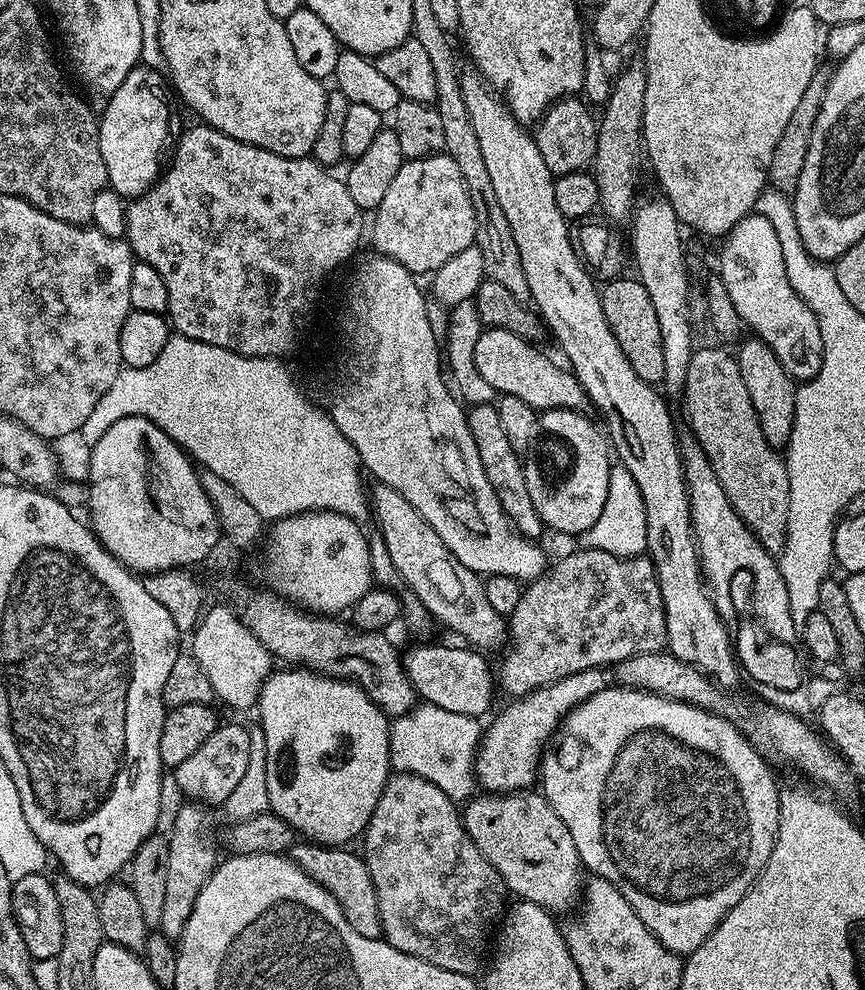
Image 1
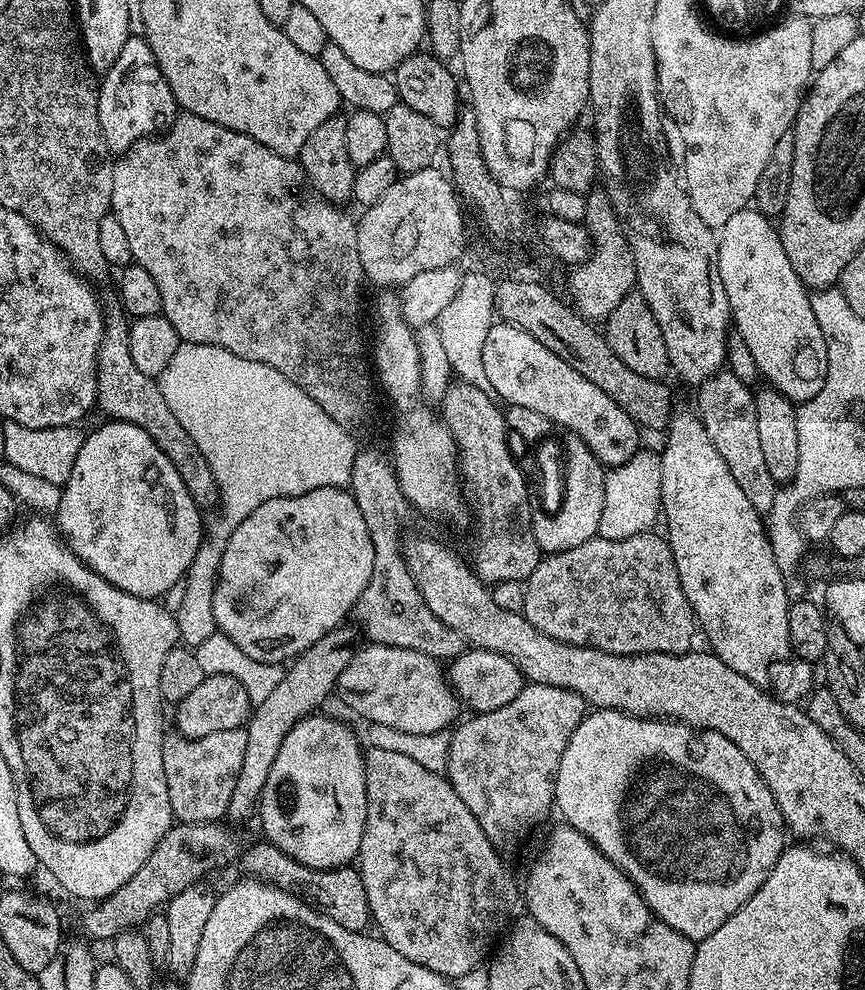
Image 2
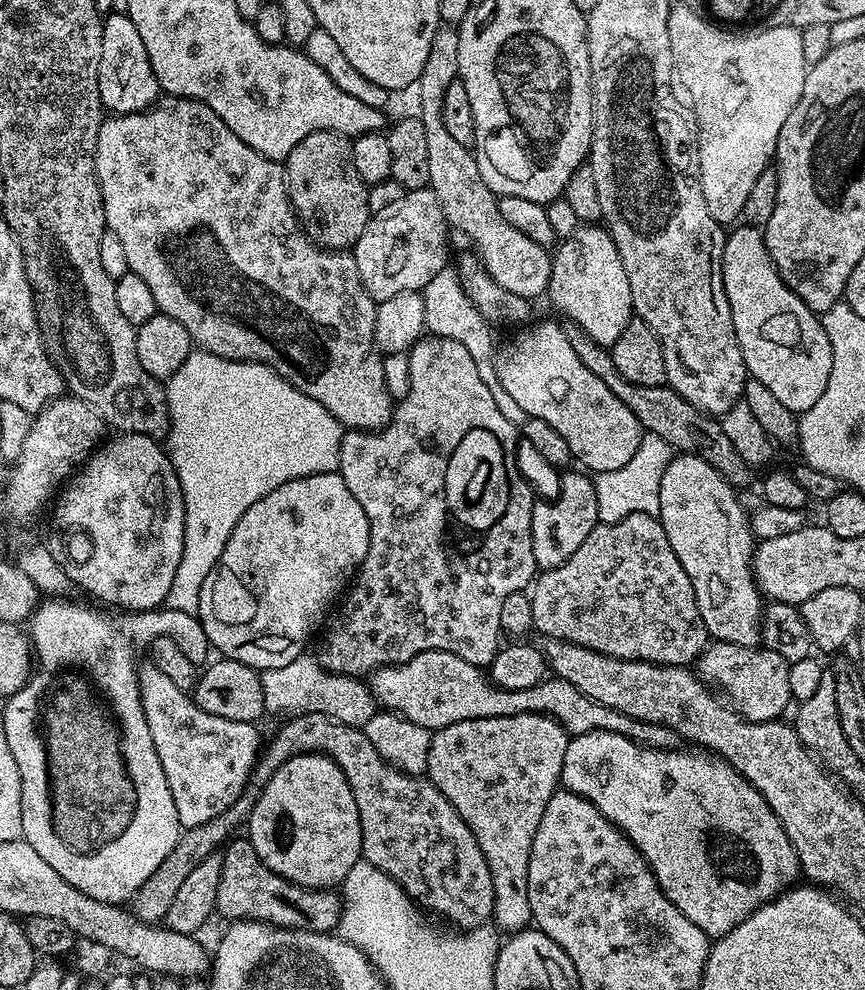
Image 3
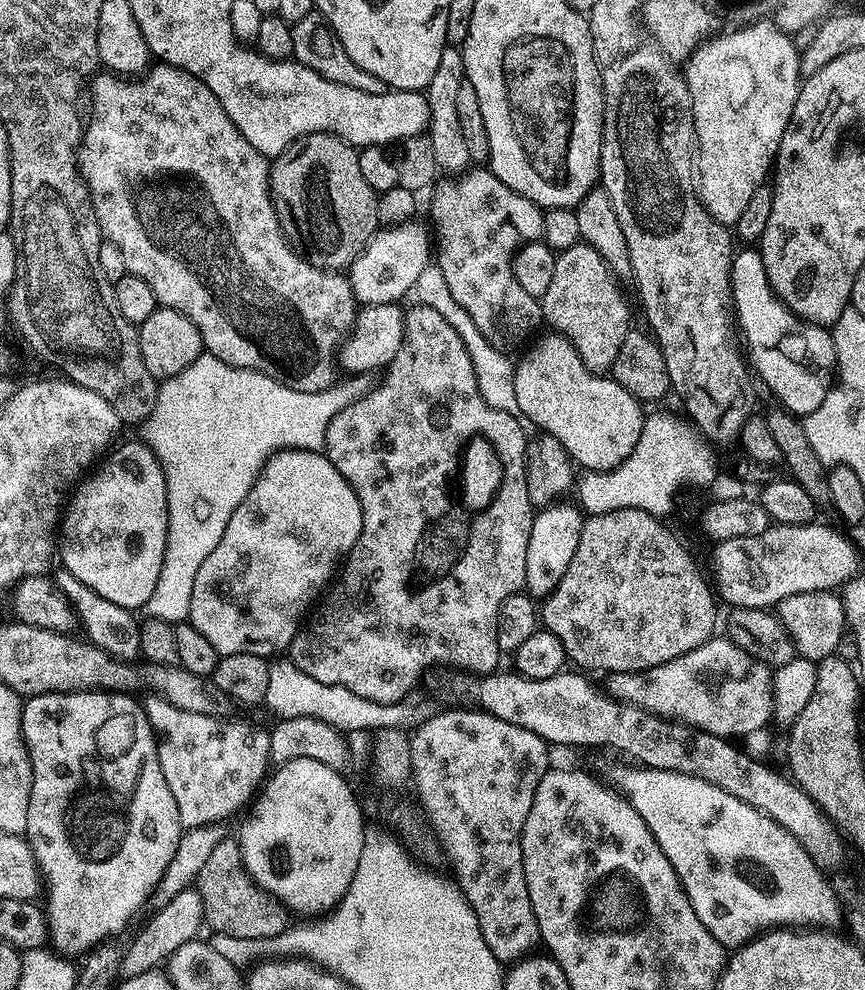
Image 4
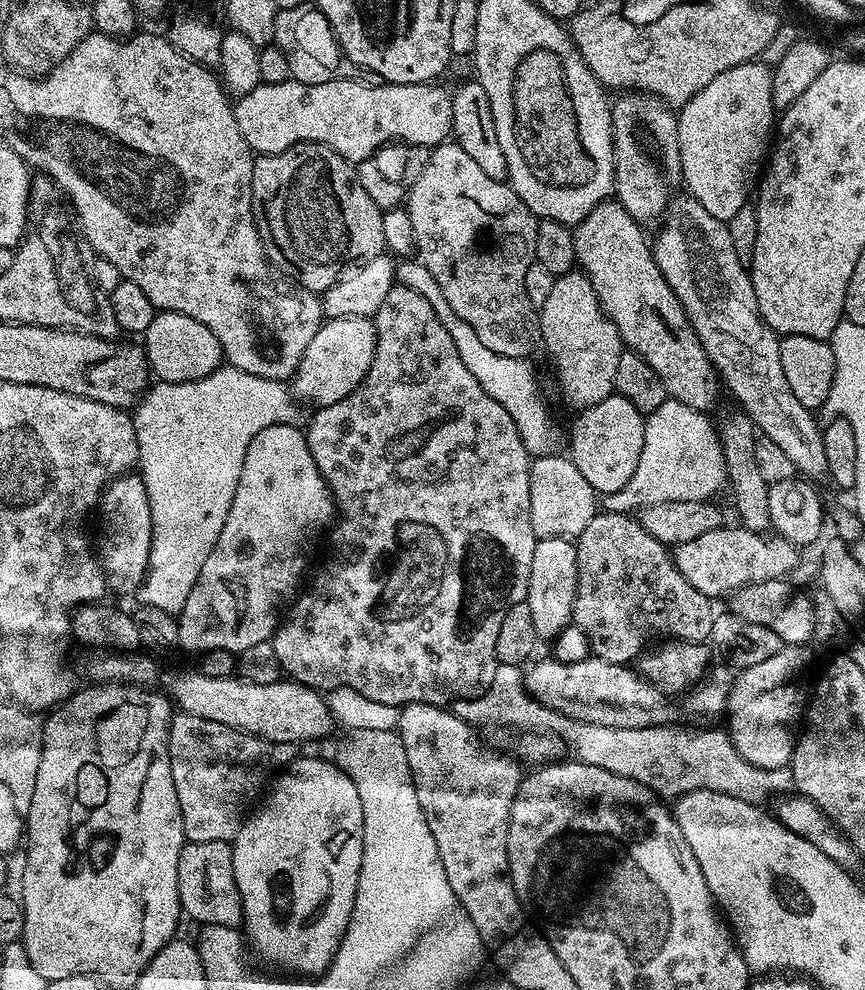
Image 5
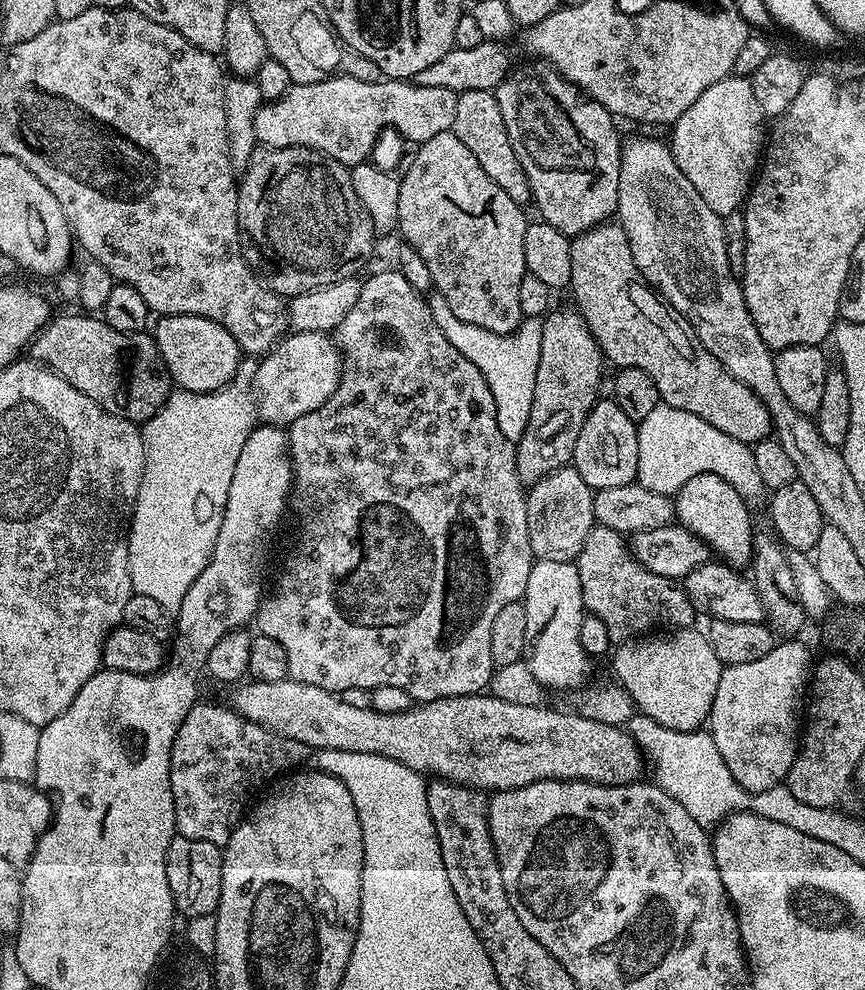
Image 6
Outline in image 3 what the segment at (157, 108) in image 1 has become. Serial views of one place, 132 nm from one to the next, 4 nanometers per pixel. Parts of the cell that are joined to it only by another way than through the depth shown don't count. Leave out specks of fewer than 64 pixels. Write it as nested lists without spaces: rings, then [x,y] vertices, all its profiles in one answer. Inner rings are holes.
[[[112,10],[103,17],[102,58],[100,59],[100,103],[112,114],[127,114],[151,109],[157,103],[162,89],[156,80],[146,45],[138,34],[138,26],[127,11]]]

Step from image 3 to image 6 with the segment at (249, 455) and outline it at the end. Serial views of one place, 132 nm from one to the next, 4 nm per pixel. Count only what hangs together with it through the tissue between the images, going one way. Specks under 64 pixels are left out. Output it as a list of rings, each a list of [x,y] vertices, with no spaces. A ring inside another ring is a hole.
[[[244,362],[236,373],[236,379],[217,392],[173,391],[158,414],[143,421],[144,473],[126,532],[130,582],[135,595],[154,598],[154,602],[170,614],[180,611],[186,590],[190,590],[190,586],[194,586],[194,578],[206,570],[214,542],[218,542],[218,530],[222,526],[222,514],[230,494],[230,478],[234,478],[234,465],[258,420],[252,385],[255,374],[256,364]]]

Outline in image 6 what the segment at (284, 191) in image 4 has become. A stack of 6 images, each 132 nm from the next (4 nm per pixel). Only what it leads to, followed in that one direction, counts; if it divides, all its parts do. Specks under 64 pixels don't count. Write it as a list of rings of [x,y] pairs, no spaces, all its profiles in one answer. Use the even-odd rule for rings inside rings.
[[[256,147],[238,180],[238,226],[247,244],[247,255],[260,259],[260,279],[281,298],[355,277],[364,256],[372,252],[374,232],[358,194],[354,194],[351,171],[313,148]]]

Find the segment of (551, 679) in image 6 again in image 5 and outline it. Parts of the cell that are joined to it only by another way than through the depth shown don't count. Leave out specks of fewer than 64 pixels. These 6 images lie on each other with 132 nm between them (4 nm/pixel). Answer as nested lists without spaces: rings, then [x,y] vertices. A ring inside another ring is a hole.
[[[562,538],[537,539],[534,562],[530,562],[527,604],[530,618],[534,618],[537,637],[554,638],[567,624],[572,623],[574,594],[578,586],[578,554],[573,541]]]

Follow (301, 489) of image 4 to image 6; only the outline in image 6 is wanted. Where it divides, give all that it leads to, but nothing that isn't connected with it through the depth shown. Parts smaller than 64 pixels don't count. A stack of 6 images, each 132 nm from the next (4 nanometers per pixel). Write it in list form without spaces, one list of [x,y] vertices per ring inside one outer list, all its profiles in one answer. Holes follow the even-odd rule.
[[[265,423],[253,427],[242,446],[242,454],[238,454],[234,478],[230,478],[230,494],[226,498],[218,542],[214,542],[206,570],[194,578],[194,586],[186,590],[180,611],[175,613],[172,648],[170,644],[170,655],[160,669],[170,678],[178,674],[180,680],[188,684],[188,694],[198,694],[200,671],[207,660],[209,674],[217,676],[224,684],[235,685],[248,676],[252,636],[232,631],[243,624],[253,623],[265,591],[264,563],[268,560],[268,539],[279,526],[284,512],[286,516],[291,491],[292,459],[288,457],[285,429]]]

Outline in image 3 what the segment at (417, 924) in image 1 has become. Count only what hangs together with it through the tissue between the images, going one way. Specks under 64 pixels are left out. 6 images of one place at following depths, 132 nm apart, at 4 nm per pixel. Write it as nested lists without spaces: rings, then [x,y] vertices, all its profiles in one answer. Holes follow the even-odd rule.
[[[297,712],[285,720],[288,721],[261,751],[244,793],[222,814],[210,816],[201,824],[181,831],[174,850],[166,854],[162,866],[158,866],[136,891],[130,904],[132,915],[147,924],[159,925],[190,870],[194,870],[198,862],[210,858],[210,854],[221,851],[237,835],[236,827],[247,821],[262,790],[277,770],[295,756],[319,754],[328,756],[342,770],[354,794],[354,802],[358,802],[363,859],[397,880],[421,909],[445,916],[452,923],[449,925],[457,929],[477,928],[492,920],[494,882],[490,878],[490,866],[486,866],[486,858],[482,858],[482,850],[474,834],[470,834],[470,826],[462,822],[458,810],[446,802],[431,780],[389,764],[357,725],[338,722],[321,712]]]

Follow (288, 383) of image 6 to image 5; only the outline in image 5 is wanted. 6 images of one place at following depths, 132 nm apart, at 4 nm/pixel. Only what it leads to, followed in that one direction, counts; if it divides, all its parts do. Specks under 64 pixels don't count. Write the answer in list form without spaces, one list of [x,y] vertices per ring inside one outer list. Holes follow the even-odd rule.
[[[347,316],[346,318],[334,320],[331,318],[325,319],[323,323],[321,323],[320,329],[315,332],[314,335],[310,338],[310,342],[306,346],[306,350],[304,351],[304,357],[298,362],[298,366],[296,367],[296,373],[292,375],[290,378],[290,391],[295,397],[297,401],[303,402],[303,400],[309,400],[312,403],[312,406],[316,408],[325,408],[326,406],[330,406],[334,402],[338,402],[342,398],[346,397],[361,383],[365,374],[368,372],[370,365],[373,362],[373,354],[376,353],[376,325],[369,317],[362,316]]]

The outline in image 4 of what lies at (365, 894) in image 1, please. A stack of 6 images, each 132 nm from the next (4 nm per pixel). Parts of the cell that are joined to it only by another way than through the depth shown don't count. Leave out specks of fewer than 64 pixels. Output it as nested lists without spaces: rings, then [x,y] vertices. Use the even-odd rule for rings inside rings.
[[[226,838],[214,846],[210,858],[196,876],[195,890],[204,907],[204,923],[213,933],[230,934],[230,938],[270,938],[282,934],[289,927],[290,916],[279,900],[264,892],[244,868],[240,842]]]

